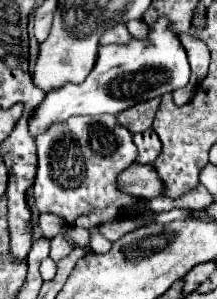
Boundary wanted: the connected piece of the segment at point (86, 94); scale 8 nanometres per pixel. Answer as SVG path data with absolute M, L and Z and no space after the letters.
M157 18L149 28L145 40L131 38L129 44L111 44L99 46L99 58L95 68L87 76L83 84L67 84L57 92L49 92L41 106L37 108L37 116L33 116L33 124L29 124L29 132L33 138L45 132L55 122L65 122L75 114L119 114L137 102L147 102L177 88L187 86L189 82L189 62L187 52L177 38L177 34L169 28L167 18Z

